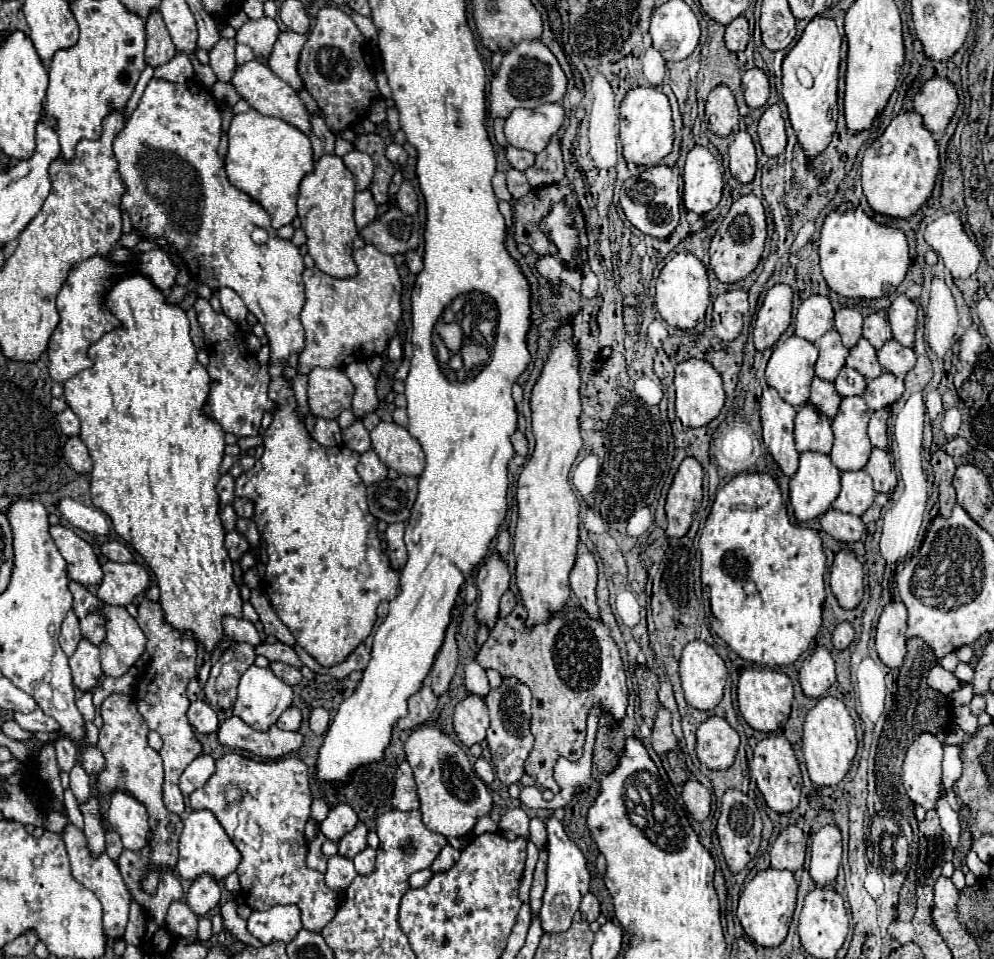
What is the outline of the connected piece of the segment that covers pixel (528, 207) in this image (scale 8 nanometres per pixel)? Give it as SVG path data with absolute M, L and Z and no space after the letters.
M547 185L533 189L529 195L521 197L513 205L513 235L517 243L527 243L535 253L553 253L555 247L537 229L543 215L553 201L565 199L567 205L577 205L575 195L569 185Z

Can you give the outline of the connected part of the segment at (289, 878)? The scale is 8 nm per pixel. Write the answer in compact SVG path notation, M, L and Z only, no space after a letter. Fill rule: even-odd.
M227 753L215 761L215 773L205 783L205 787L191 793L191 807L195 811L209 809L225 833L233 839L237 829L239 811L247 811L249 819L255 819L263 829L259 849L243 847L241 863L237 867L241 895L253 911L265 911L273 905L297 905L301 909L303 929L321 933L321 929L337 913L337 893L329 889L323 881L323 873L307 867L307 841L305 823L311 815L311 789L307 765L297 757L283 757L275 761L253 761L239 753ZM237 783L243 791L243 799L237 805L225 801L225 787Z

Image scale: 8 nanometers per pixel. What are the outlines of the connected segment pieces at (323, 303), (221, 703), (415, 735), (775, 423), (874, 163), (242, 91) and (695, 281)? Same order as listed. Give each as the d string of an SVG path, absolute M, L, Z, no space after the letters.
M365 245L353 251L353 259L359 273L351 279L339 281L317 267L305 269L303 273L307 301L301 311L305 349L297 363L299 375L309 375L313 367L343 367L343 363L349 365L381 355L397 331L401 319L401 279L393 257L381 253L373 245Z
M235 643L213 665L209 681L205 683L205 699L215 711L233 709L237 701L237 685L241 673L245 673L255 661L255 647L249 643Z
M437 723L413 729L405 741L405 755L417 783L423 823L431 831L447 838L461 837L473 829L479 817L491 811L493 799L485 783L475 775L475 769L465 751L449 735L445 735Z
M765 387L761 395L761 425L763 443L771 457L779 463L785 475L795 475L799 467L799 451L793 443L793 419L795 407L785 403L773 387Z
M915 111L899 113L889 127L867 147L863 161L861 161L861 183L863 195L867 197L873 211L889 215L889 217L911 217L929 197L939 173L939 149L931 135L931 131L923 125L923 117Z
M249 61L241 67L237 67L235 75L233 75L233 85L237 87L239 95L255 109L259 111L261 115L267 115L267 117L277 117L277 119L283 119L285 123L297 127L299 131L303 131L305 135L311 133L311 115L307 113L303 101L299 99L297 91L287 85L285 81L281 81L269 67L265 67L263 63L259 61Z
M677 253L659 273L655 305L659 315L673 327L693 329L705 317L709 305L709 279L705 265L691 253Z

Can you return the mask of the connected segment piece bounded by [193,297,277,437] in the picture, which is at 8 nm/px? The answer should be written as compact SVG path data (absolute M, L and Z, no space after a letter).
M207 299L195 301L195 313L197 321L205 333L205 349L209 353L209 377L211 377L211 391L207 397L207 403L203 407L203 413L217 421L225 433L233 433L235 437L255 437L261 427L263 413L275 413L277 403L269 399L269 363L261 365L257 359L247 359L247 349L243 345L243 333L227 315L217 313Z

